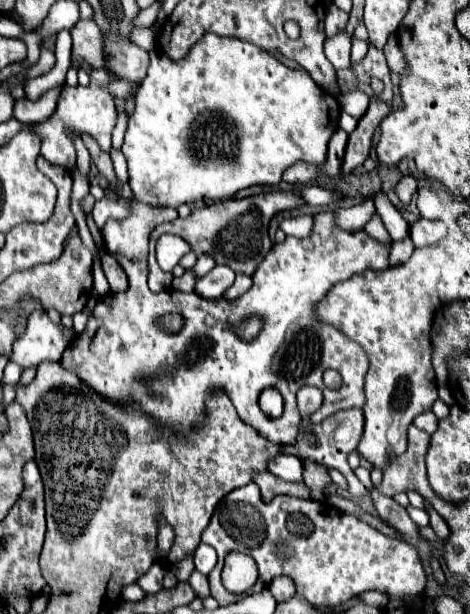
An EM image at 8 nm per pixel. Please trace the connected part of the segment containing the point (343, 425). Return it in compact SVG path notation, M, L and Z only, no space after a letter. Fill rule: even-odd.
M345 409L339 411L337 415L331 415L329 419L325 419L323 423L309 423L307 419L303 419L301 427L299 427L299 435L297 435L297 443L293 446L282 446L280 454L297 455L297 457L305 457L305 459L313 459L315 463L323 463L325 467L335 467L339 469L347 483L349 483L349 493L359 497L365 493L363 483L355 477L353 469L347 463L347 455L351 451L355 451L361 435L363 435L363 409Z

